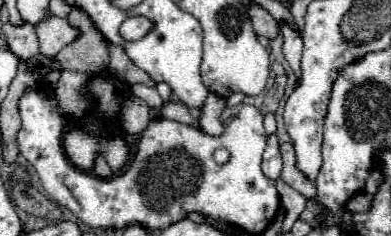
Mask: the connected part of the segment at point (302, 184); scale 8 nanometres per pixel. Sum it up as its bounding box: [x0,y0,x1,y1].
[281,145,317,199]

